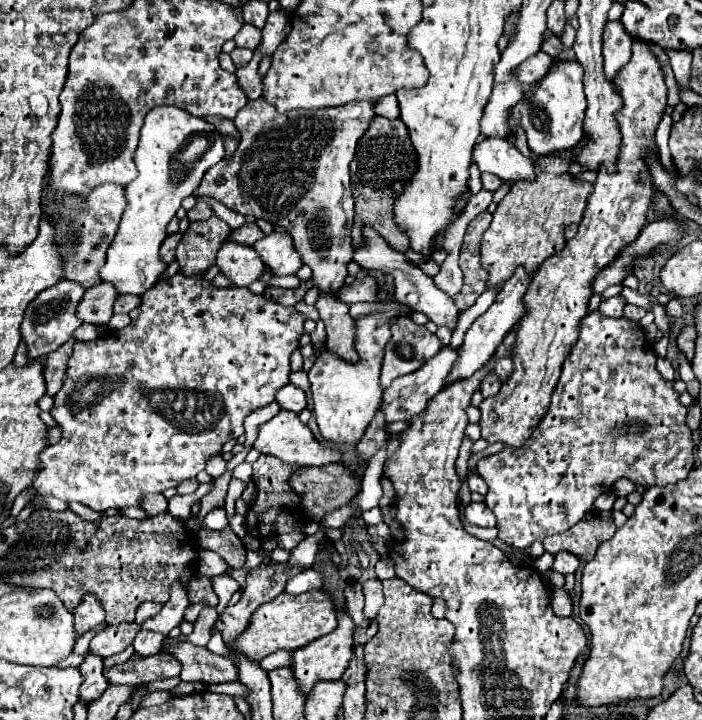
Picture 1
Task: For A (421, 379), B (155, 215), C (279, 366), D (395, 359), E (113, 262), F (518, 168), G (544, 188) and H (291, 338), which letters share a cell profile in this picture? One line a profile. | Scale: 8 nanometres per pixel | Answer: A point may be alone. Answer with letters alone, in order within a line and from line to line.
A
B E
C H
D
F
G

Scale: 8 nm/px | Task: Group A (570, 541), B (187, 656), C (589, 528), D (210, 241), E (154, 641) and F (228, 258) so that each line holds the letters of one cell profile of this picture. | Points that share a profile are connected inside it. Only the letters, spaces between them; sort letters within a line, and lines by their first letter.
A C
B
D
E
F

